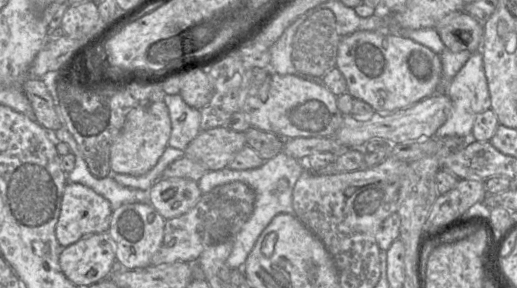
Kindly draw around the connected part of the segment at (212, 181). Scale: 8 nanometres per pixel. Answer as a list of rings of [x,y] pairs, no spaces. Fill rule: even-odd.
[[[281,151],[273,158],[264,161],[264,163],[258,168],[248,170],[224,168],[217,171],[207,171],[197,182],[202,194],[210,192],[217,186],[235,181],[243,182],[250,186],[255,192],[254,210],[250,218],[244,223],[242,228],[234,237],[232,251],[226,260],[226,265],[230,269],[243,267],[258,237],[277,214],[287,213],[295,215],[292,205],[292,194],[294,186],[304,169],[305,167],[300,160],[288,155],[284,151]],[[282,178],[287,179],[288,186],[283,192],[278,192],[276,190],[277,182]]]

